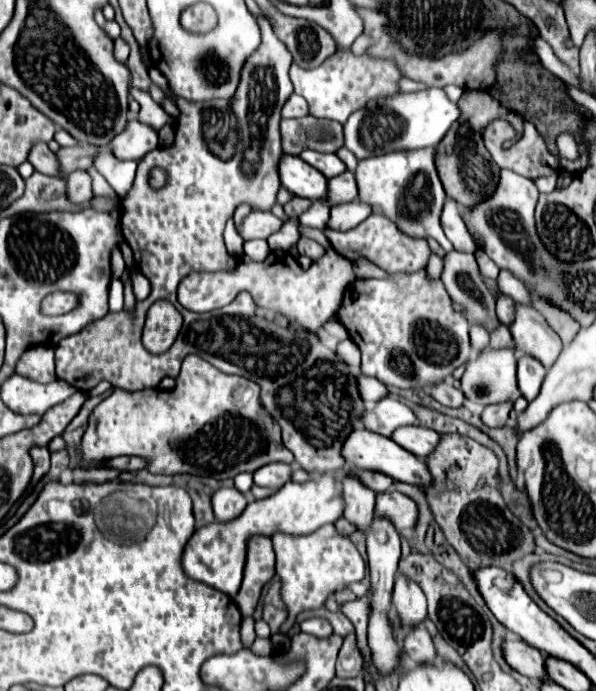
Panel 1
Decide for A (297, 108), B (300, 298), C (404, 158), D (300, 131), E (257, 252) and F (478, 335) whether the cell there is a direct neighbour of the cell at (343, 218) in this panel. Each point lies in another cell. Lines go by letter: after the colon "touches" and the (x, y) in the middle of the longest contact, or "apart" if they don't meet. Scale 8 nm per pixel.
A: apart
B: apart
C: touches (366, 202)
D: apart
E: apart
F: apart

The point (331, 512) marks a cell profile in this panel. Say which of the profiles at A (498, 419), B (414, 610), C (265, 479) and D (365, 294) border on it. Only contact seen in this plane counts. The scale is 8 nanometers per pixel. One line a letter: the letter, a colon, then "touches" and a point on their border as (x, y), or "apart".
A: apart
B: apart
C: touches (283, 485)
D: apart

